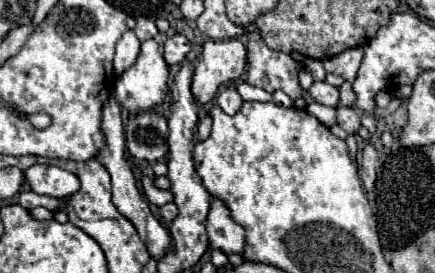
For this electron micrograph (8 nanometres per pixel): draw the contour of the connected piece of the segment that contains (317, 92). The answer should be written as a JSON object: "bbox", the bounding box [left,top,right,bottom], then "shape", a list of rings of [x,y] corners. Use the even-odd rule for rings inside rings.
{"bbox":[309,82,339,108],"shape":[[[315,82],[309,88],[309,94],[319,104],[325,104],[325,106],[331,106],[331,108],[337,108],[337,104],[339,104],[339,88],[335,88],[327,82]]]}

